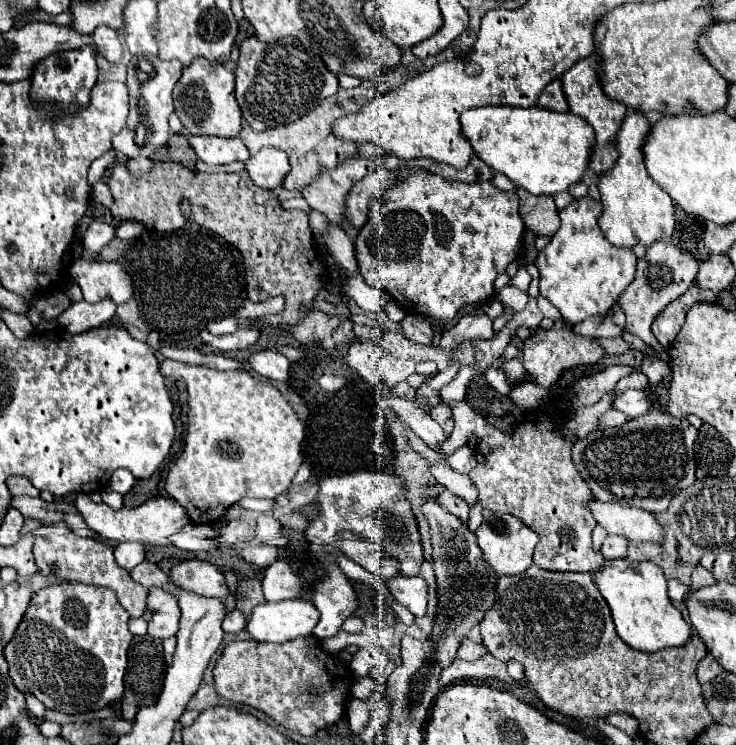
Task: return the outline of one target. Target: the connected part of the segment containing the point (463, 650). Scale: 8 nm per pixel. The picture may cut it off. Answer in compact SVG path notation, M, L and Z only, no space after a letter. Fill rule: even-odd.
M465 638L465 640L461 642L459 650L457 650L457 658L461 658L461 660L477 660L477 658L481 658L483 654L487 654L485 646L483 646L483 644L475 644L475 642L469 640L469 638Z

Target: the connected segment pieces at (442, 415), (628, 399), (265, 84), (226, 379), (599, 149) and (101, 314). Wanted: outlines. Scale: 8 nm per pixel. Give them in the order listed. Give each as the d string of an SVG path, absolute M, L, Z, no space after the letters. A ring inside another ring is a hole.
M437 404L433 410L431 410L431 416L439 422L439 426L445 430L445 434L451 434L453 432L453 412L447 404Z
M627 390L613 402L613 408L627 414L629 418L639 418L641 414L647 414L649 406L651 406L651 400L641 390Z
M251 36L245 38L239 48L241 54L235 62L235 94L243 118L255 132L295 122L309 114L309 110L313 110L321 100L333 96L339 88L337 76L327 70L321 56L313 54L293 38L261 42L257 36Z
M163 360L160 372L187 384L187 436L181 456L167 474L165 492L185 508L191 522L207 524L243 498L275 500L289 490L305 460L305 428L297 428L305 424L277 388L267 380L255 380L245 370L219 372L173 360ZM255 454L261 454L261 474L251 468Z
M593 56L583 58L577 64L573 64L573 68L569 68L561 76L561 82L563 82L565 98L569 102L569 110L573 114L585 118L595 130L595 150L593 150L589 168L595 174L601 174L601 172L609 170L613 166L613 162L617 160L613 138L615 138L625 114L627 114L627 106L623 102L613 102L611 98L605 98L605 92L601 90L601 82L597 82L597 58L593 58Z
M81 300L81 302L73 302L57 318L57 322L67 332L79 334L79 332L85 332L89 328L97 328L103 322L111 320L115 316L115 308L117 308L115 302L109 302L109 300L103 300L103 302L97 302L97 304L89 304L85 300Z

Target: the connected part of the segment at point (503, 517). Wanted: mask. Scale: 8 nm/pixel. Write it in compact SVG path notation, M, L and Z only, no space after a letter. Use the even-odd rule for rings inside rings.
M483 510L483 524L477 528L477 544L485 554L485 560L491 564L491 568L505 576L505 574L523 574L533 564L533 550L539 542L537 532L531 530L531 526L525 526L519 518L511 514L491 512Z

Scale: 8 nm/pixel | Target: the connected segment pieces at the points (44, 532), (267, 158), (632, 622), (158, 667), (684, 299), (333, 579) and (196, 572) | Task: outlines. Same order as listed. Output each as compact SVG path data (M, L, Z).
M55 522L55 524L43 524L39 528L33 530L35 534L35 546L33 546L33 556L37 562L37 568L43 576L55 574L63 580L69 582L83 582L83 584L95 584L95 586L109 586L111 590L115 590L119 604L129 612L131 618L141 618L145 614L145 606L147 606L147 590L133 582L133 578L129 578L129 572L123 570L115 558L113 558L113 548L109 548L107 544L99 542L99 540L91 540L91 538L81 538L77 534L73 534L63 522Z
M261 148L245 162L245 168L253 184L267 190L275 190L281 186L281 180L289 172L289 160L283 150Z
M619 558L591 574L597 590L609 604L617 634L627 646L641 652L657 652L661 648L683 646L687 642L691 626L671 604L667 596L667 580L657 564L649 560L631 562L627 558Z
M135 636L129 648L129 664L127 664L127 674L125 674L125 694L121 698L121 708L123 708L123 718L133 722L137 716L137 710L141 706L153 706L161 694L163 678L165 678L165 658L163 658L163 644L161 640L149 638L147 636Z
M693 284L681 298L677 298L675 302L671 302L653 322L651 330L655 334L655 338L659 342L673 342L673 338L677 338L677 332L681 330L683 322L685 322L685 314L693 304L699 302L717 302L717 294L709 292L709 290L701 290L697 284Z
M327 566L325 578L313 588L313 604L319 610L319 624L313 634L321 640L335 636L345 618L357 608L355 592L339 568Z
M203 560L180 561L170 571L169 578L177 586L191 590L199 596L221 596L221 598L231 596L221 572L217 570L217 566L211 566L209 562L203 562Z

